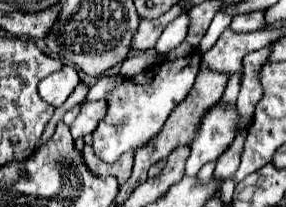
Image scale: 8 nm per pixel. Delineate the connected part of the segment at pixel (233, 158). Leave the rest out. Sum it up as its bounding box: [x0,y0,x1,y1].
[214,128,246,180]

